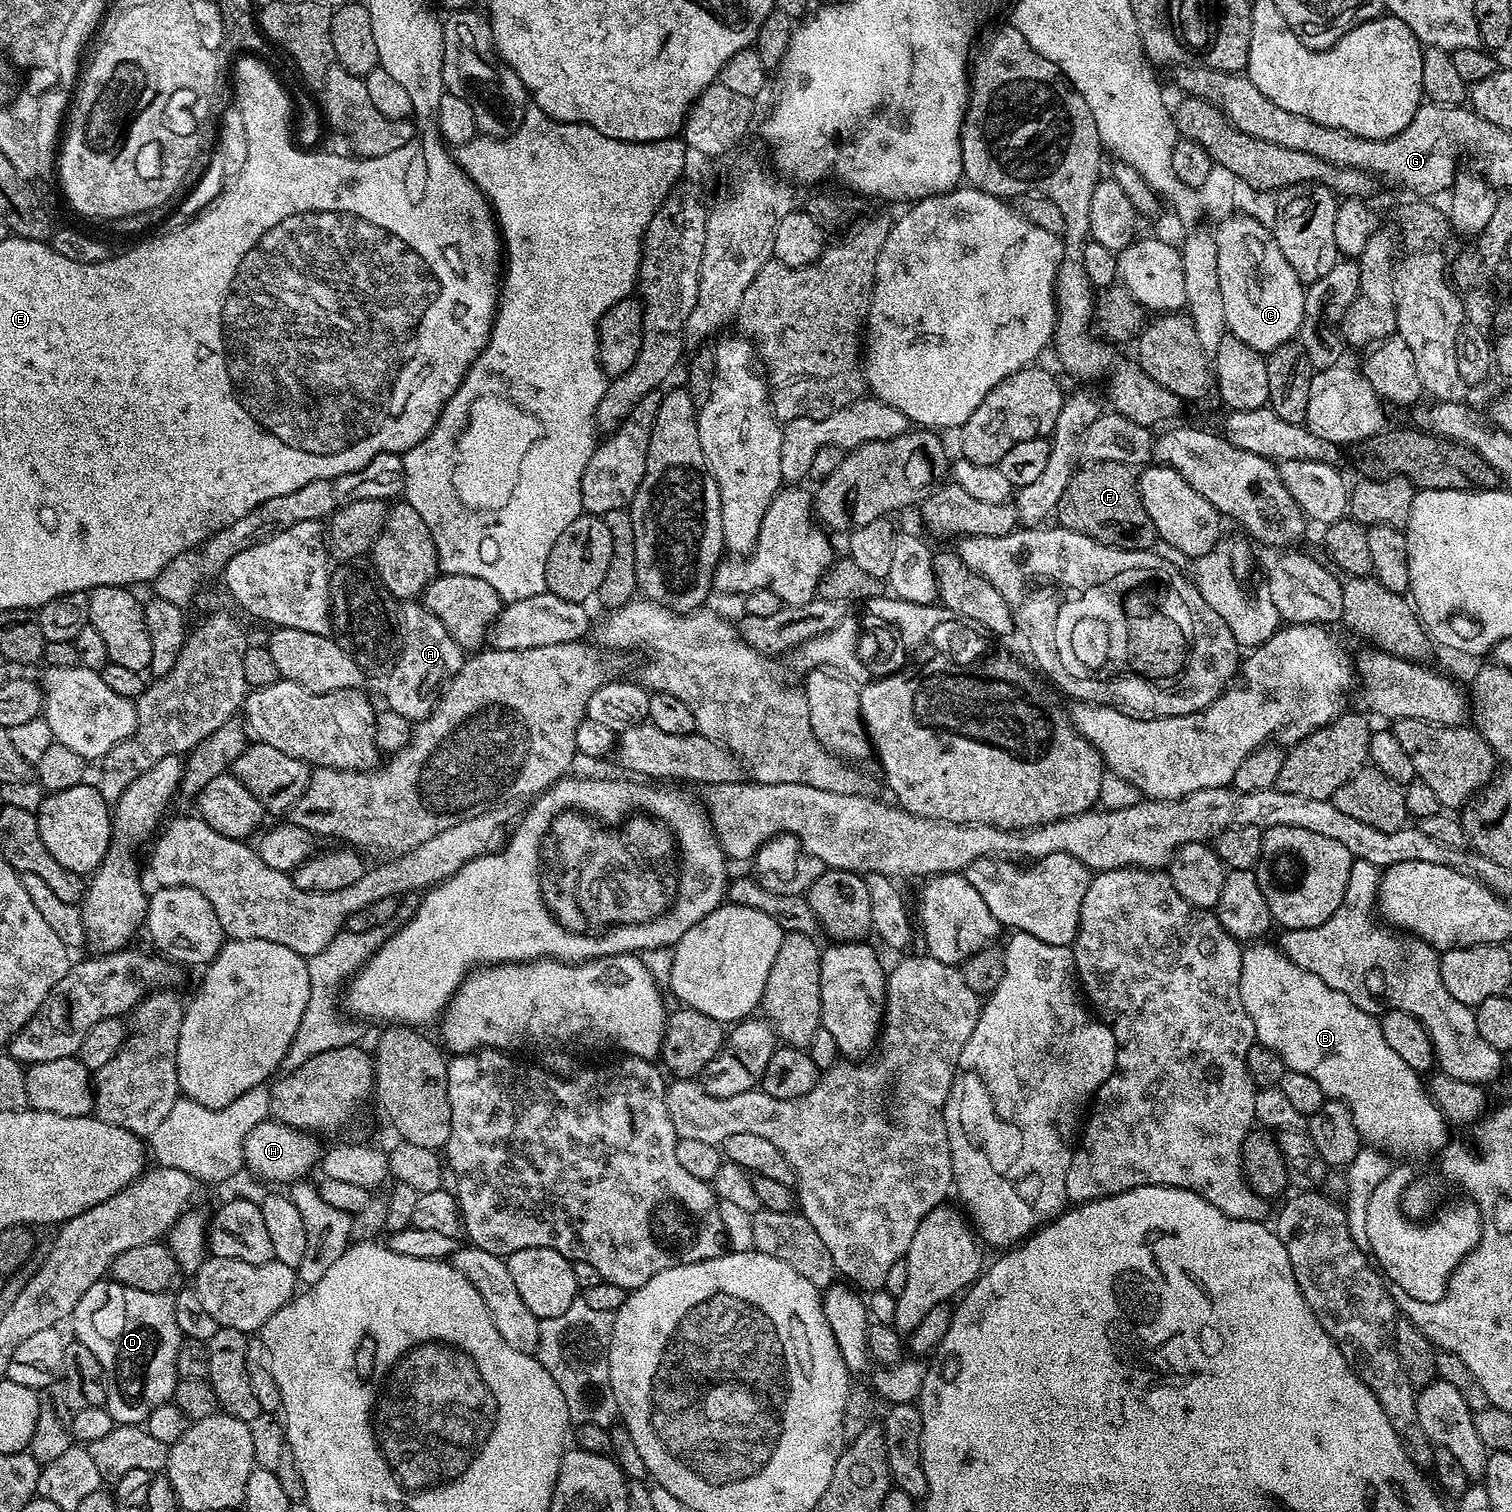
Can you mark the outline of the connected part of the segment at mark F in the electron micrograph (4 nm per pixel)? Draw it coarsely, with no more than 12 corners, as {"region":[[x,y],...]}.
{"region":[[1075,469],[1055,523],[1127,552],[1158,537],[1133,469]]}

